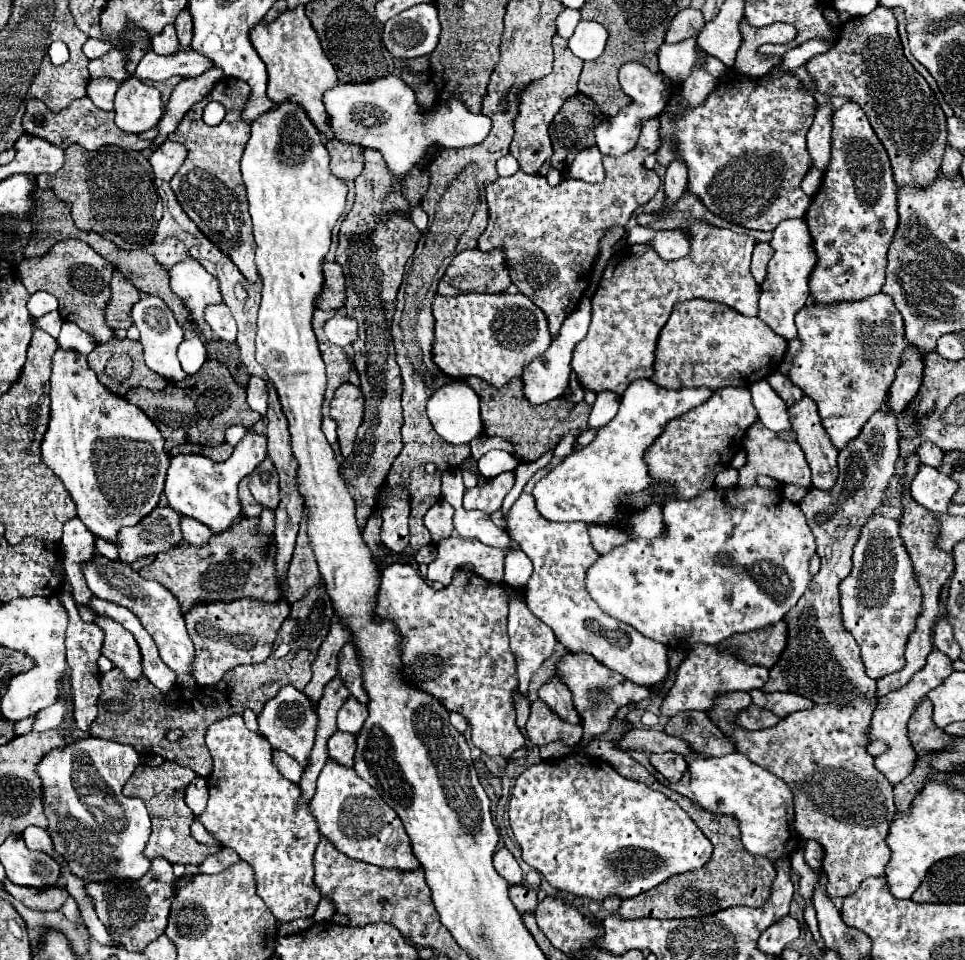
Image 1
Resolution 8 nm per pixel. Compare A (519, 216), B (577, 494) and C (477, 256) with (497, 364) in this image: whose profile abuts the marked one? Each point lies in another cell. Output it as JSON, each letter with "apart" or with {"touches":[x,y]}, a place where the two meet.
{"A":{"touches":[539,310]},"B":"apart","C":{"touches":[470,292]}}

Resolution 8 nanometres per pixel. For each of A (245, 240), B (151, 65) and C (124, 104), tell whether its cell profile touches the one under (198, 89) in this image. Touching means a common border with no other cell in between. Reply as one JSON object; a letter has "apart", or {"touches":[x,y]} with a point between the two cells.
{"A":{"touches":[188,110]},"B":{"touches":[197,75]},"C":{"touches":[162,115]}}

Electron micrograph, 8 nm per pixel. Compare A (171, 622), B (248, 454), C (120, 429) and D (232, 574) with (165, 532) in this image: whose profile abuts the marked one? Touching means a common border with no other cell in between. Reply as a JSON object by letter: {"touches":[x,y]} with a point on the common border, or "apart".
{"A":{"touches":[123,561]},"B":{"touches":[176,510]},"C":{"touches":[134,524]},"D":{"touches":[171,549]}}

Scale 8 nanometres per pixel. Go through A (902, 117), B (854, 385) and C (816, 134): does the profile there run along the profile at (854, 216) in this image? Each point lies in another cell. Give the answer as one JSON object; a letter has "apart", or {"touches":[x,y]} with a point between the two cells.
{"A":{"touches":[878,139]},"B":{"touches":[849,301]},"C":{"touches":[830,142]}}

